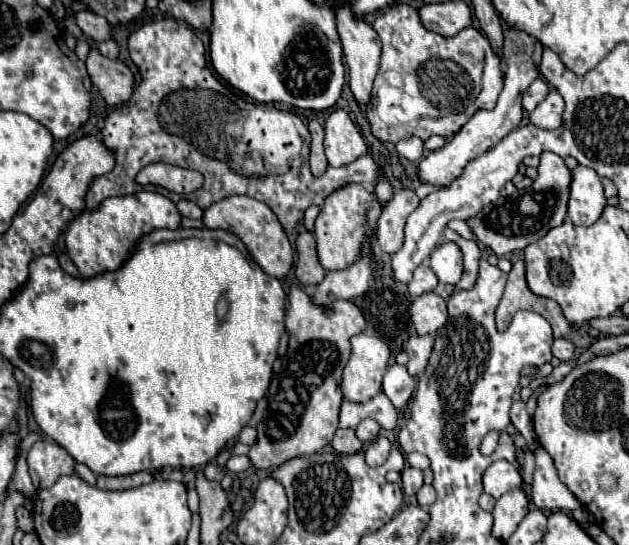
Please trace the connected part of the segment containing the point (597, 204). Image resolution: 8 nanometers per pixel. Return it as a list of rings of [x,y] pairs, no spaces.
[[[577,165],[571,169],[571,187],[569,187],[569,217],[575,225],[593,225],[603,209],[605,195],[599,175],[591,167]]]

